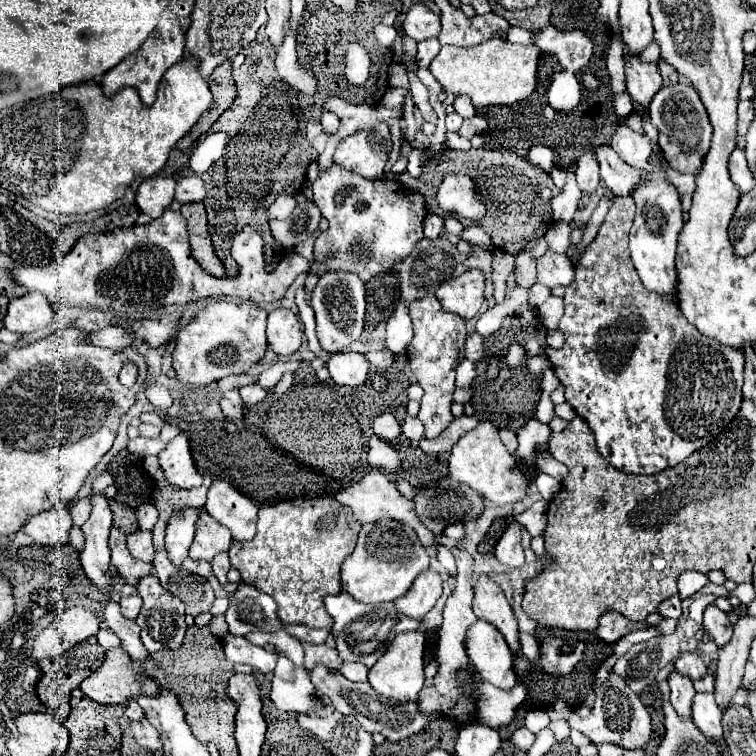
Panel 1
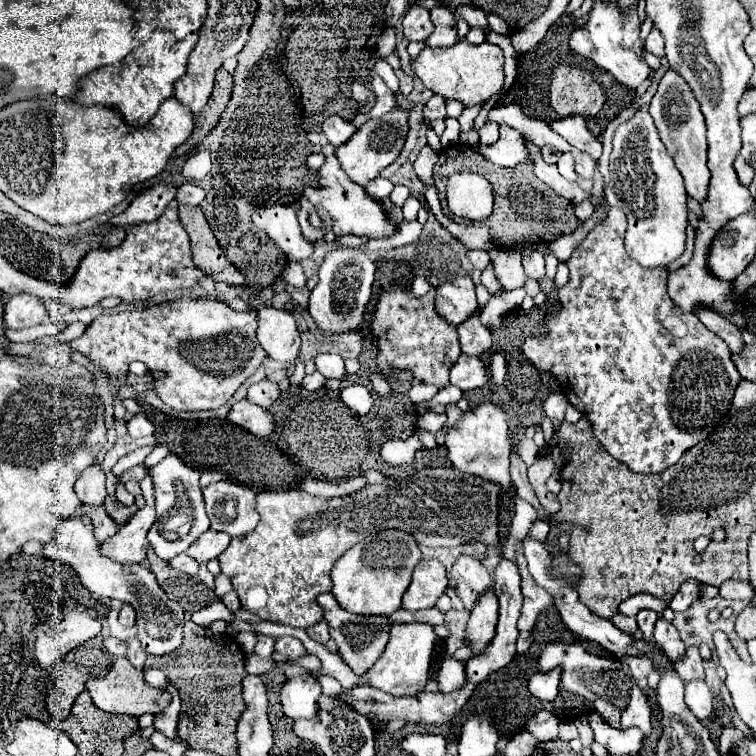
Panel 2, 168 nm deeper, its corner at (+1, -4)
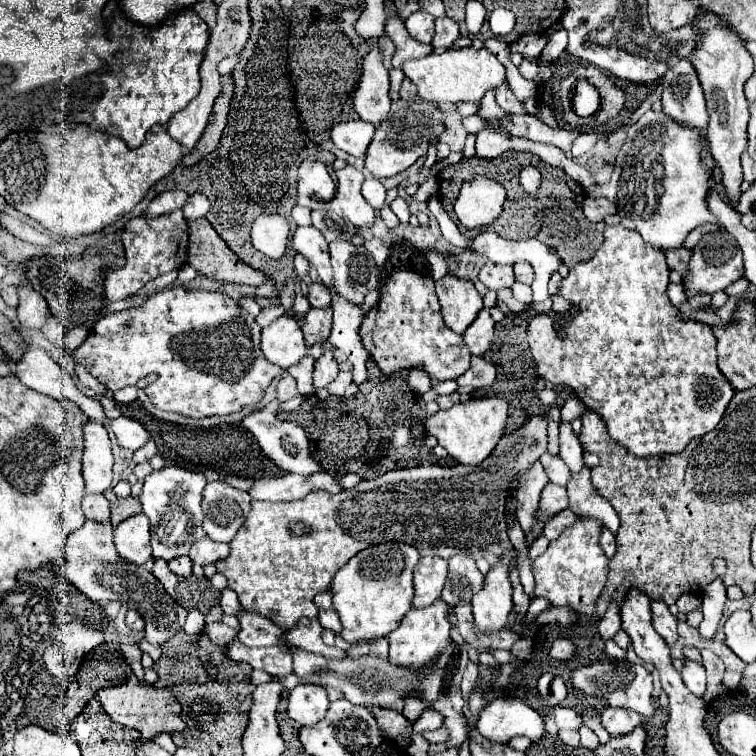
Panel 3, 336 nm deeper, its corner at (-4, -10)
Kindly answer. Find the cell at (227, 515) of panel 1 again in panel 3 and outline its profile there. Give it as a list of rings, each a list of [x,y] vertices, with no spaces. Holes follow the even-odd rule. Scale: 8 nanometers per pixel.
[[[208,482],[204,488],[202,510],[204,530],[216,542],[230,542],[250,512],[250,494],[224,482]]]

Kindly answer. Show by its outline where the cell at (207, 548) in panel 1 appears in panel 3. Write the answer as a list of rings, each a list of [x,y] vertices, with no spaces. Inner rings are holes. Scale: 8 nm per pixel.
[[[208,536],[196,540],[190,548],[190,560],[194,564],[200,564],[200,566],[206,566],[210,562],[218,562],[222,558],[226,558],[230,552],[230,546],[228,544],[222,544],[222,542],[214,542],[210,540]]]

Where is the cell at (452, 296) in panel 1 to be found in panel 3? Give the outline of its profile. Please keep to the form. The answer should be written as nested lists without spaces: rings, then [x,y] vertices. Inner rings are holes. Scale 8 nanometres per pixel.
[[[444,276],[436,282],[436,294],[446,326],[456,334],[464,334],[482,310],[482,296],[476,292],[474,284],[470,280]]]

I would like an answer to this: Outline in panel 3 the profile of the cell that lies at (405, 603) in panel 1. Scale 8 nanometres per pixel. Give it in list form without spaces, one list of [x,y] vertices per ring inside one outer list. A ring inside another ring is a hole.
[[[426,556],[416,564],[414,570],[414,606],[424,608],[440,598],[442,586],[446,582],[448,562],[440,556]]]

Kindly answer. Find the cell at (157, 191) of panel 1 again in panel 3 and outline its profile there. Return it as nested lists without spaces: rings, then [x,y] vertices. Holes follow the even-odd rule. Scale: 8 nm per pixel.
[[[182,190],[162,192],[162,194],[158,194],[158,196],[150,202],[150,206],[148,206],[148,210],[146,210],[144,214],[146,214],[146,216],[152,216],[152,218],[158,216],[158,214],[168,214],[168,212],[172,212],[172,210],[176,210],[176,208],[182,208],[186,200],[188,200],[188,194],[182,192]]]

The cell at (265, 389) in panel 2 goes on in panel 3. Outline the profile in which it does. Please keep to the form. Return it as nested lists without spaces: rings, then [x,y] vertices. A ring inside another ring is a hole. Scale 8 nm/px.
[[[284,374],[282,380],[278,382],[278,400],[280,400],[280,402],[286,402],[286,400],[296,398],[296,396],[300,396],[300,392],[298,392],[298,388],[296,388],[294,378],[292,378],[290,374]]]

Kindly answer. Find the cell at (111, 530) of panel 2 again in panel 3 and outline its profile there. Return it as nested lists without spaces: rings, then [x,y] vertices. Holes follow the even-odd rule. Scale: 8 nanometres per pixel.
[[[86,494],[82,500],[86,518],[106,522],[110,518],[110,502],[102,494]]]

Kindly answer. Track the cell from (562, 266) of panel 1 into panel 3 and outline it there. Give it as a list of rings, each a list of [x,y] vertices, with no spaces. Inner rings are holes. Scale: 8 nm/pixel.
[[[514,262],[514,276],[522,284],[534,282],[534,270],[532,270],[532,266],[528,266],[528,262]]]

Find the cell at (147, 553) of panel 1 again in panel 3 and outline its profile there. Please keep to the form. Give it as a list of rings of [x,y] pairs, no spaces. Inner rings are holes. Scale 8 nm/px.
[[[136,514],[120,522],[114,528],[114,546],[124,560],[132,564],[144,564],[152,554],[148,516]]]

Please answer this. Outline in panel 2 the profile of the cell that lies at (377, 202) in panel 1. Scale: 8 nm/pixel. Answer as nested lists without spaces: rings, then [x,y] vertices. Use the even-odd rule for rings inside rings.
[[[334,154],[327,156],[325,164],[317,170],[317,186],[313,186],[313,192],[309,196],[313,198],[313,202],[319,202],[321,206],[325,206],[325,210],[329,212],[329,216],[333,220],[335,234],[387,238],[387,236],[393,236],[397,230],[397,224],[391,222],[383,204],[377,202],[375,198],[371,198],[359,184],[349,180],[349,176],[341,170]]]

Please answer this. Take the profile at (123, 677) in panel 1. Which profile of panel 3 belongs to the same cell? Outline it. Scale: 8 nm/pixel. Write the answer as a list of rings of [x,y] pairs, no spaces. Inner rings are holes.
[[[130,676],[120,686],[110,686],[110,688],[98,690],[98,698],[100,698],[106,714],[114,722],[118,722],[122,726],[128,726],[128,728],[136,728],[142,734],[142,738],[152,738],[152,736],[158,736],[162,732],[170,734],[170,732],[184,732],[186,730],[186,724],[180,718],[180,704],[174,698],[174,694],[168,688],[148,686],[146,682],[138,680],[136,676]],[[158,690],[166,690],[168,692],[168,702],[162,702],[162,706],[158,702],[158,696],[160,696]],[[158,708],[162,708],[162,710],[158,710]]]

